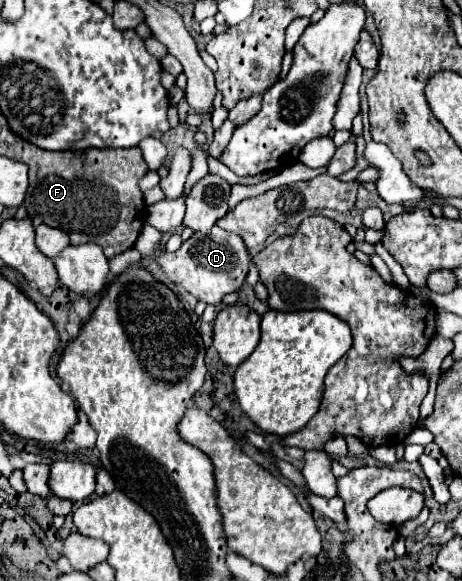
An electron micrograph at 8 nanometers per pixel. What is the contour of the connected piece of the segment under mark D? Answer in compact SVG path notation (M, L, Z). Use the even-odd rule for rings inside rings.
M144 223L142 233L134 247L142 253L142 257L152 257L160 265L160 269L166 273L170 283L184 287L198 301L218 307L222 303L222 297L226 293L238 291L248 275L250 255L248 255L244 241L238 235L232 235L224 229L220 229L218 225L214 225L210 233L196 231L190 239L186 239L182 243L182 247L176 253L166 251L160 245L160 239L162 239L162 233L156 231L152 225Z

